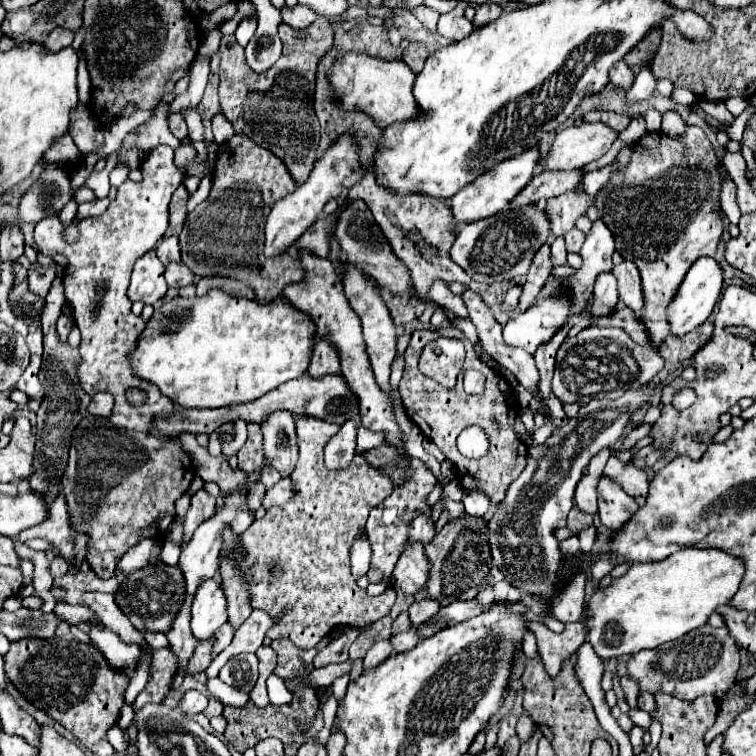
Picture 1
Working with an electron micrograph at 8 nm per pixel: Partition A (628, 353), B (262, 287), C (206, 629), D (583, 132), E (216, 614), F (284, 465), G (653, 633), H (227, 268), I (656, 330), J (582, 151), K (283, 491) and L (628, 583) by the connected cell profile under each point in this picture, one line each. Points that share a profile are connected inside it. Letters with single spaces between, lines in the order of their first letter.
A
B H
C E
D J
F
G L
I
K

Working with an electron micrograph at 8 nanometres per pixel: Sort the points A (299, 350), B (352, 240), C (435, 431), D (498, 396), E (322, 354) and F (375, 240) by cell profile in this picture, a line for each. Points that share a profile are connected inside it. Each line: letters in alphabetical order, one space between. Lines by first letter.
A
B F
C D
E

